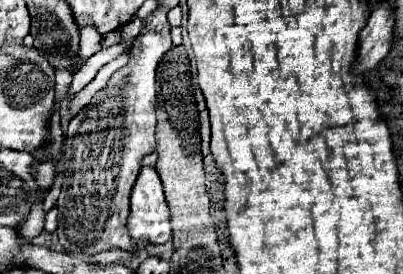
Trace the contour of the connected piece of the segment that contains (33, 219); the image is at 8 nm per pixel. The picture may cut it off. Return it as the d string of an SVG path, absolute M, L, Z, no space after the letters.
M39 198L39 202L31 206L31 214L27 216L27 222L23 222L23 226L17 228L17 234L23 240L27 240L27 244L31 244L31 240L43 232L43 224L45 224L45 210L43 210L43 198Z

